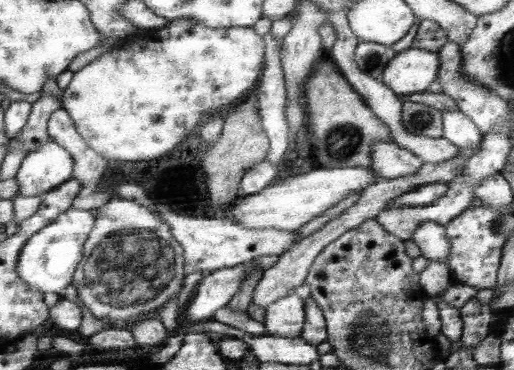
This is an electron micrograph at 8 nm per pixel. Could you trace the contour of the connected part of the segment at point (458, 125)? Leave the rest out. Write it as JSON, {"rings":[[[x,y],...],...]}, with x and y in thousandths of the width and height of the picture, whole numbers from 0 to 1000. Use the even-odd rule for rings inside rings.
{"rings":[[[856,297],[862,305],[864,376],[891,400],[924,400],[940,365],[911,316],[893,297]]]}

